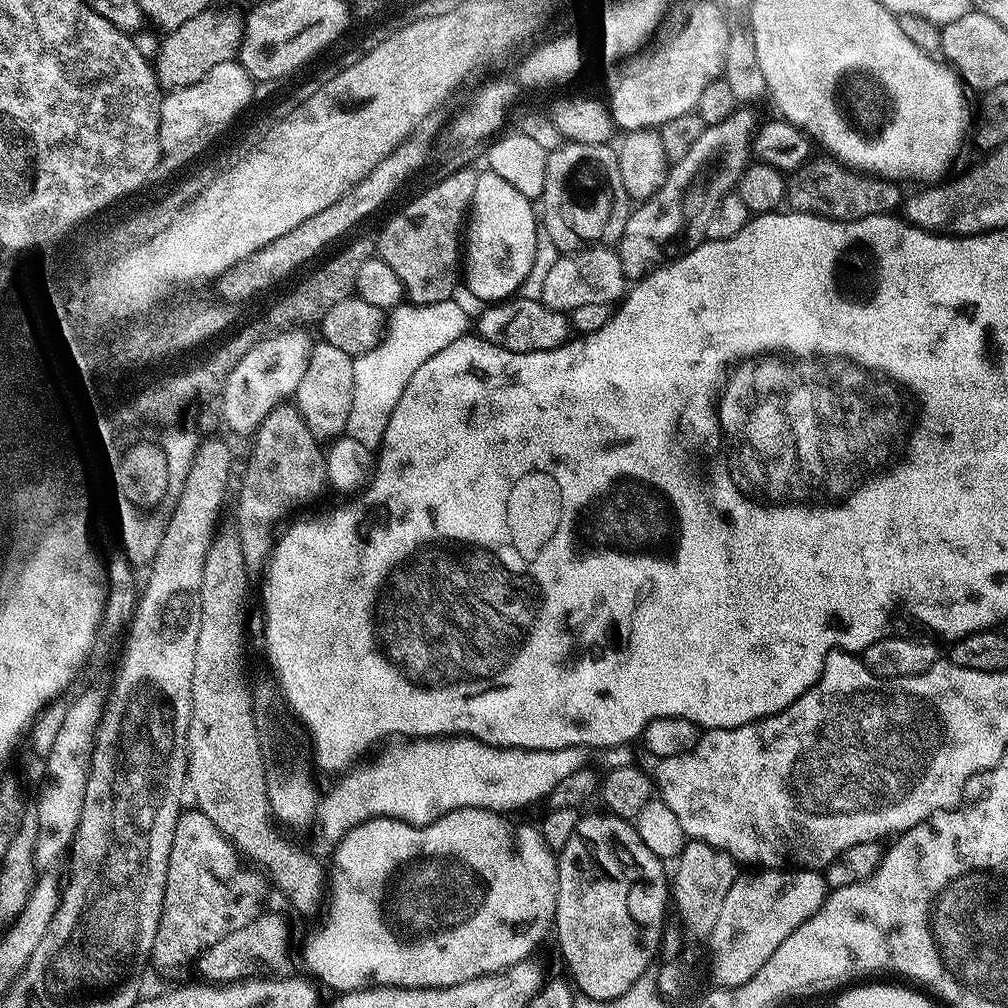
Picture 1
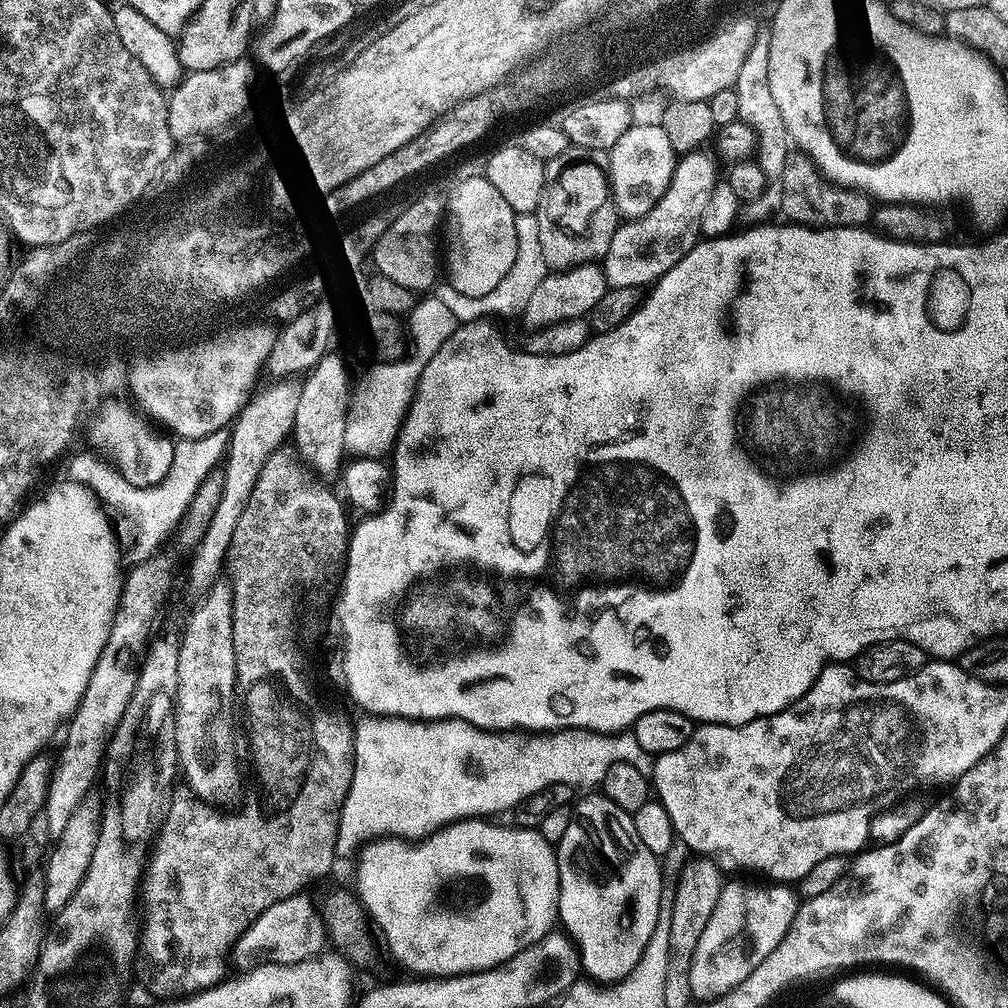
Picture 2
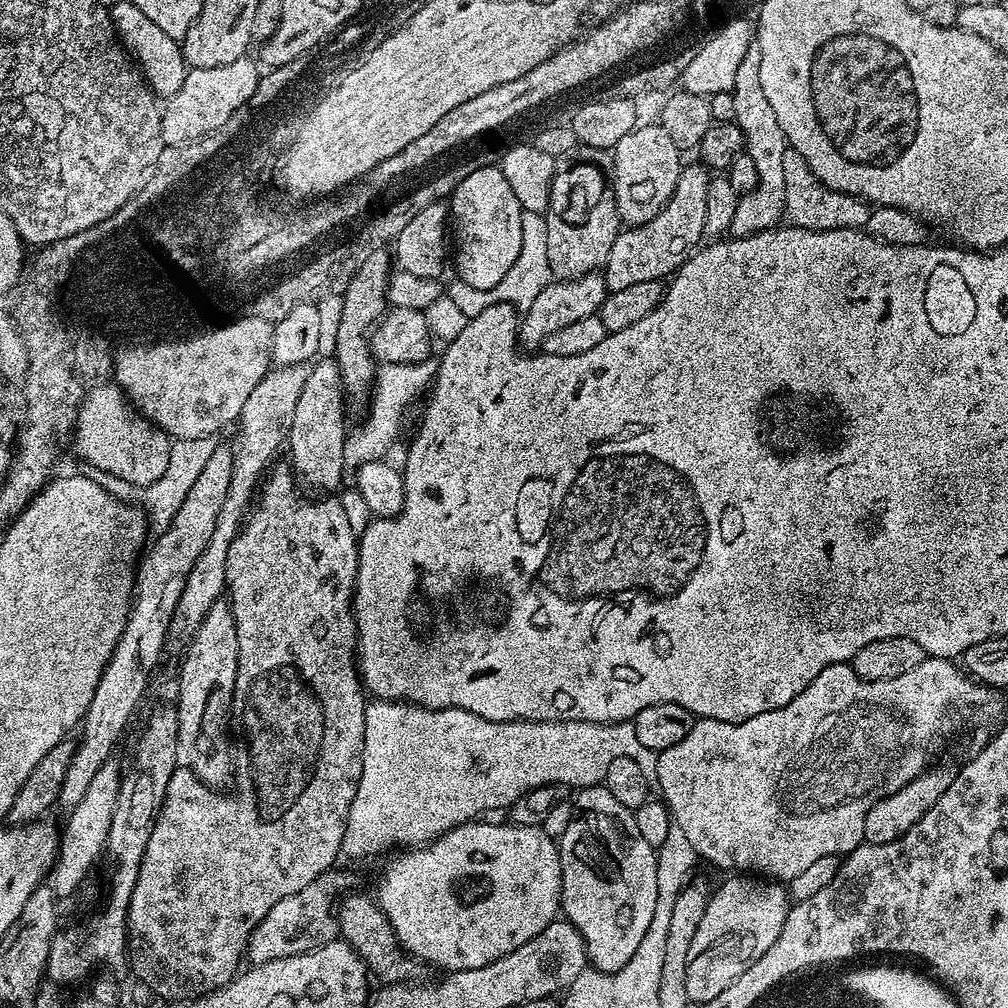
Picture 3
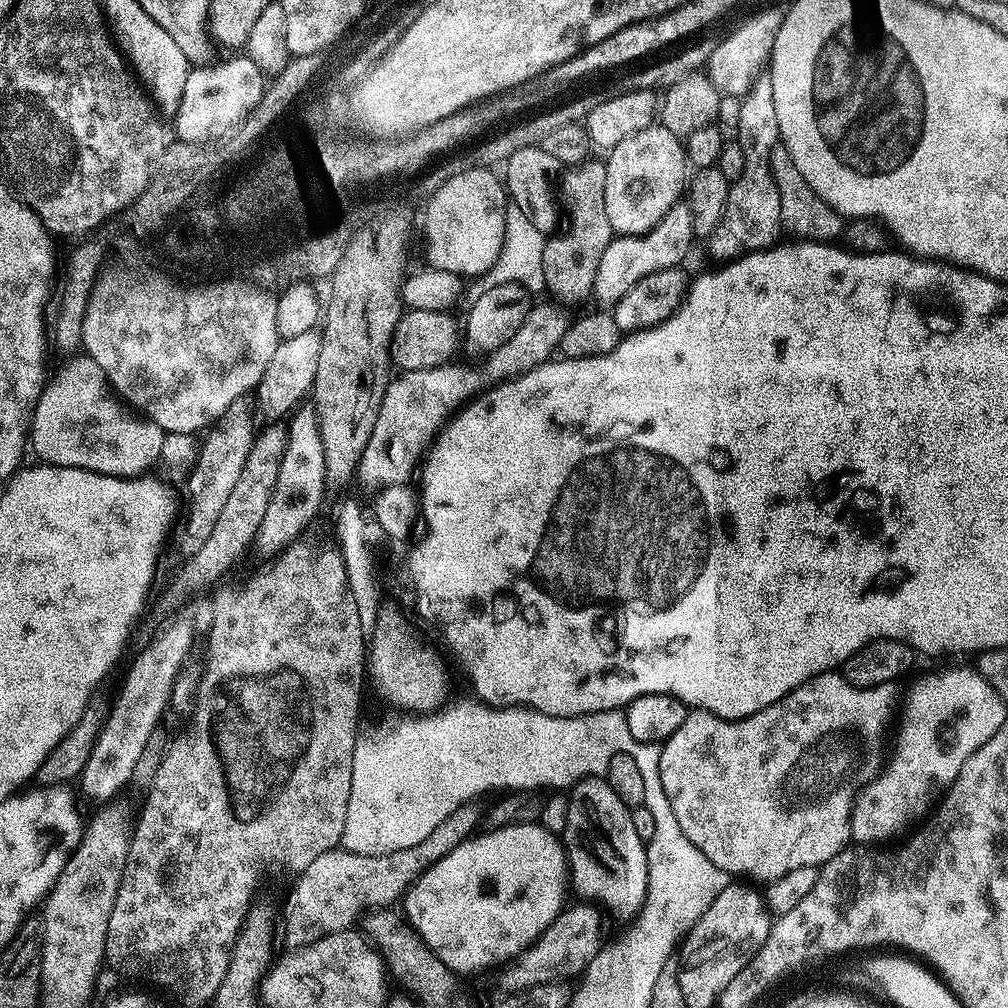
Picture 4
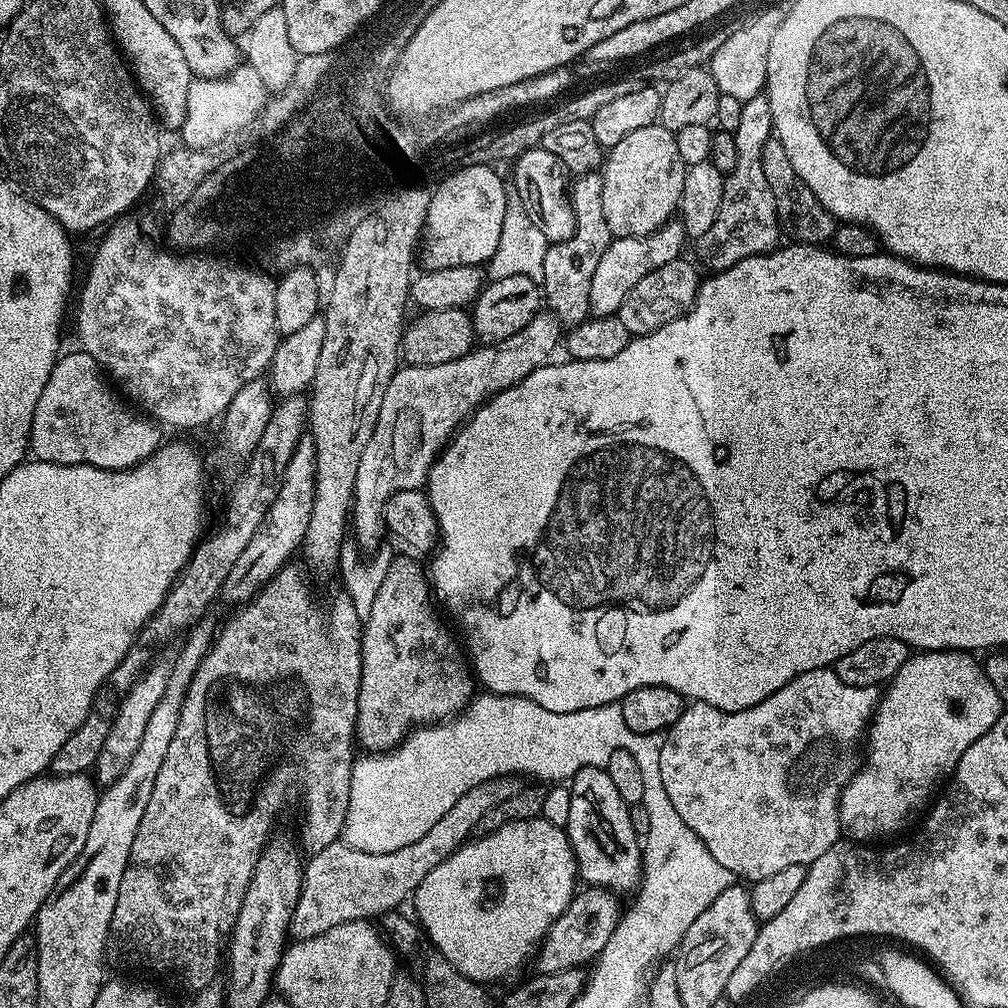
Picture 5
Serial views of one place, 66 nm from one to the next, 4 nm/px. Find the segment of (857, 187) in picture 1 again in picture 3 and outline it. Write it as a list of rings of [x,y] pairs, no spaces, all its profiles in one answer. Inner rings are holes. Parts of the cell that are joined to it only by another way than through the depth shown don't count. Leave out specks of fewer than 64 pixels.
[[[789,146],[782,154],[782,175],[786,177],[786,202],[784,216],[787,223],[794,228],[805,228],[821,232],[822,230],[863,229],[869,216],[870,204],[859,196],[851,196],[833,188],[827,188],[812,173],[806,158]]]

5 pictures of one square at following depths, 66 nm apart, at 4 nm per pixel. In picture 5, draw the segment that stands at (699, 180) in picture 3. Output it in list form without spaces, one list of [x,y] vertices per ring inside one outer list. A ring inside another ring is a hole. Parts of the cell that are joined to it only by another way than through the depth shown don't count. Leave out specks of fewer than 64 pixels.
[[[673,218],[667,224],[663,224],[657,232],[651,232],[648,236],[622,236],[613,239],[612,244],[602,254],[602,262],[594,270],[594,278],[590,278],[590,298],[588,299],[588,311],[592,316],[617,315],[630,290],[638,286],[638,282],[646,274],[650,274],[658,266],[666,262],[674,262],[681,259],[686,241],[686,233],[683,223]]]

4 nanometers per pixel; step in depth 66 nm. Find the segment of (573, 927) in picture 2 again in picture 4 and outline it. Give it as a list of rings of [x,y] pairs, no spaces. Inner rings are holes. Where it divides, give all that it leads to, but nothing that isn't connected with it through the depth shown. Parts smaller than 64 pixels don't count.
[[[587,776],[586,779],[572,785],[567,798],[568,821],[562,833],[562,843],[564,855],[568,861],[571,891],[573,888],[580,895],[577,897],[581,901],[599,906],[616,920],[634,921],[642,910],[646,898],[648,863],[646,862],[646,842],[638,838],[634,830],[632,809],[622,802],[622,798],[618,798],[618,794],[614,794],[607,779],[598,776]]]

